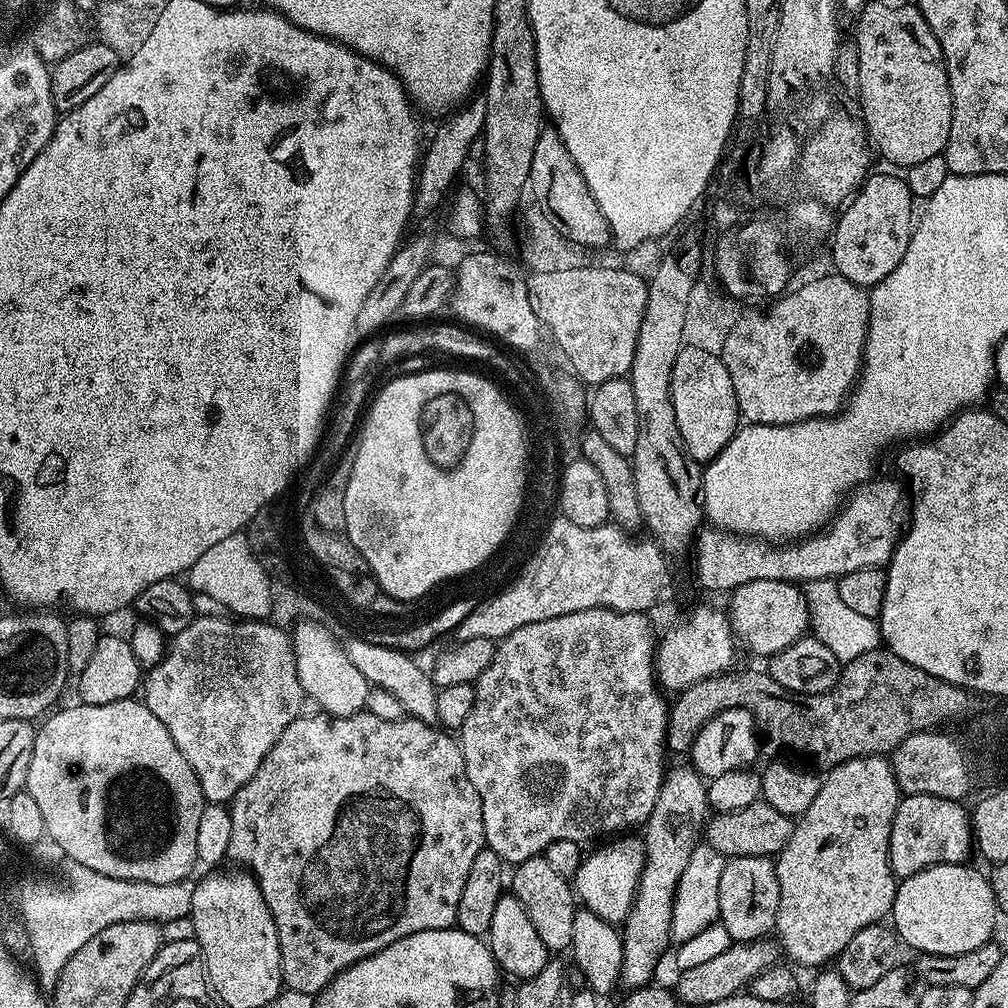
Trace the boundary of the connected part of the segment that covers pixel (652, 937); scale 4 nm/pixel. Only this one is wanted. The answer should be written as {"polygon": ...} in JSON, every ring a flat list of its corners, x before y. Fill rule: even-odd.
{"polygon":[[686,764,665,773,654,810,645,821,644,841,647,860,640,875,639,888,631,906,631,912,622,926,623,966,621,983,627,989,647,987,651,980,658,958,669,947,671,936,669,924,673,916,673,898,677,884,685,873,686,865,700,842,710,805,707,783,694,767],[706,814,706,815,705,815]]}

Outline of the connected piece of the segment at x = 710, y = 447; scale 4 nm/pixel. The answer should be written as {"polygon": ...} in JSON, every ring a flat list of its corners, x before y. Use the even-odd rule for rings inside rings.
{"polygon":[[687,346,681,348,678,362,674,362,672,401,678,430,682,430,682,442,686,442,686,450,697,462,713,460,741,427,742,417,734,385,717,354]]}

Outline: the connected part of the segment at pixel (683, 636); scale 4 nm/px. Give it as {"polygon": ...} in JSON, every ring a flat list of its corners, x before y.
{"polygon":[[700,604,681,624,659,637,656,646,656,679,663,689,667,684,685,684,687,688,711,676,729,671,736,660,738,641,732,634,732,624,723,607]]}

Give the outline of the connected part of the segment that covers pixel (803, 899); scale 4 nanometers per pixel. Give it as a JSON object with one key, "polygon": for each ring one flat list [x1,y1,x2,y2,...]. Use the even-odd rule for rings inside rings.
{"polygon":[[883,755,859,756,827,769,820,781,818,798,814,798,810,810,795,821,790,842,774,860,780,883,774,932,780,935,779,947,793,960,793,965,805,964,816,970,827,965,824,964,827,960,835,961,858,930,881,923,891,913,898,878,892,873,888,851,890,830,901,799,896,769,891,759]]}

